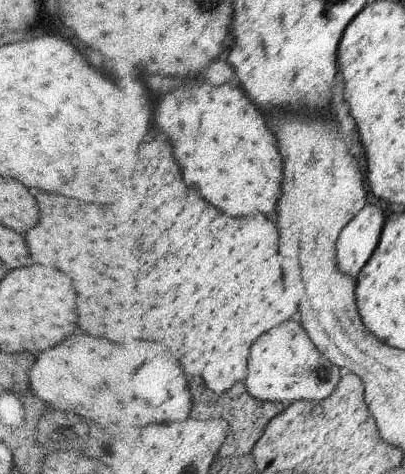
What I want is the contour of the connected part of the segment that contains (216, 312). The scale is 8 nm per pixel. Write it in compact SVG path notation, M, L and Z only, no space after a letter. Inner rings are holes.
M183 188L183 208L179 208L179 218L175 218L171 226L159 222L163 256L155 266L145 268L139 274L123 270L123 266L127 266L127 248L139 246L123 246L123 230L115 230L117 210L99 208L99 204L87 204L45 191L35 192L35 195L41 216L24 237L35 264L59 266L59 270L71 278L71 284L75 286L75 302L79 302L79 328L91 336L111 338L115 342L133 342L137 338L163 342L177 352L188 376L205 378L217 392L229 392L238 382L246 381L250 376L254 344L269 330L295 318L299 312L297 304L289 304L285 292L279 228L265 214L231 216L209 204L195 188Z

